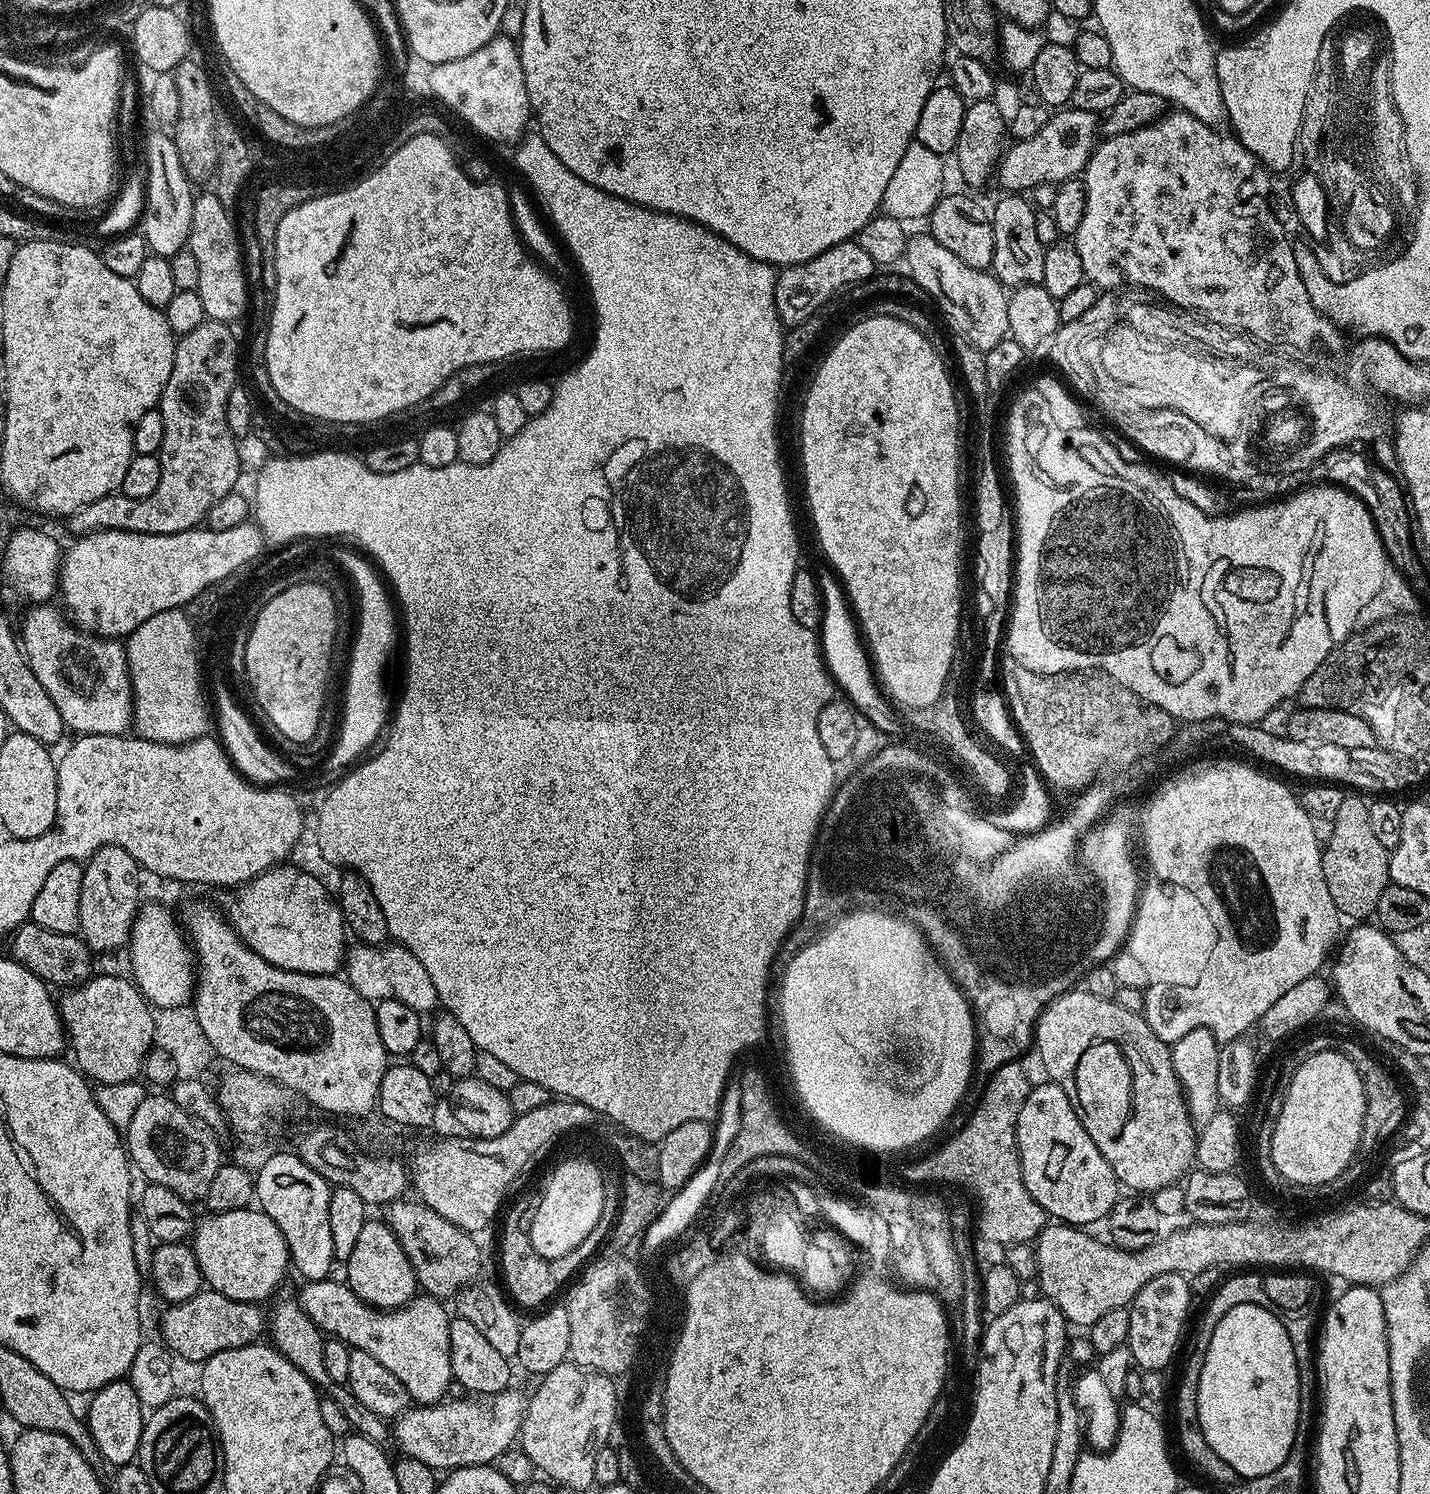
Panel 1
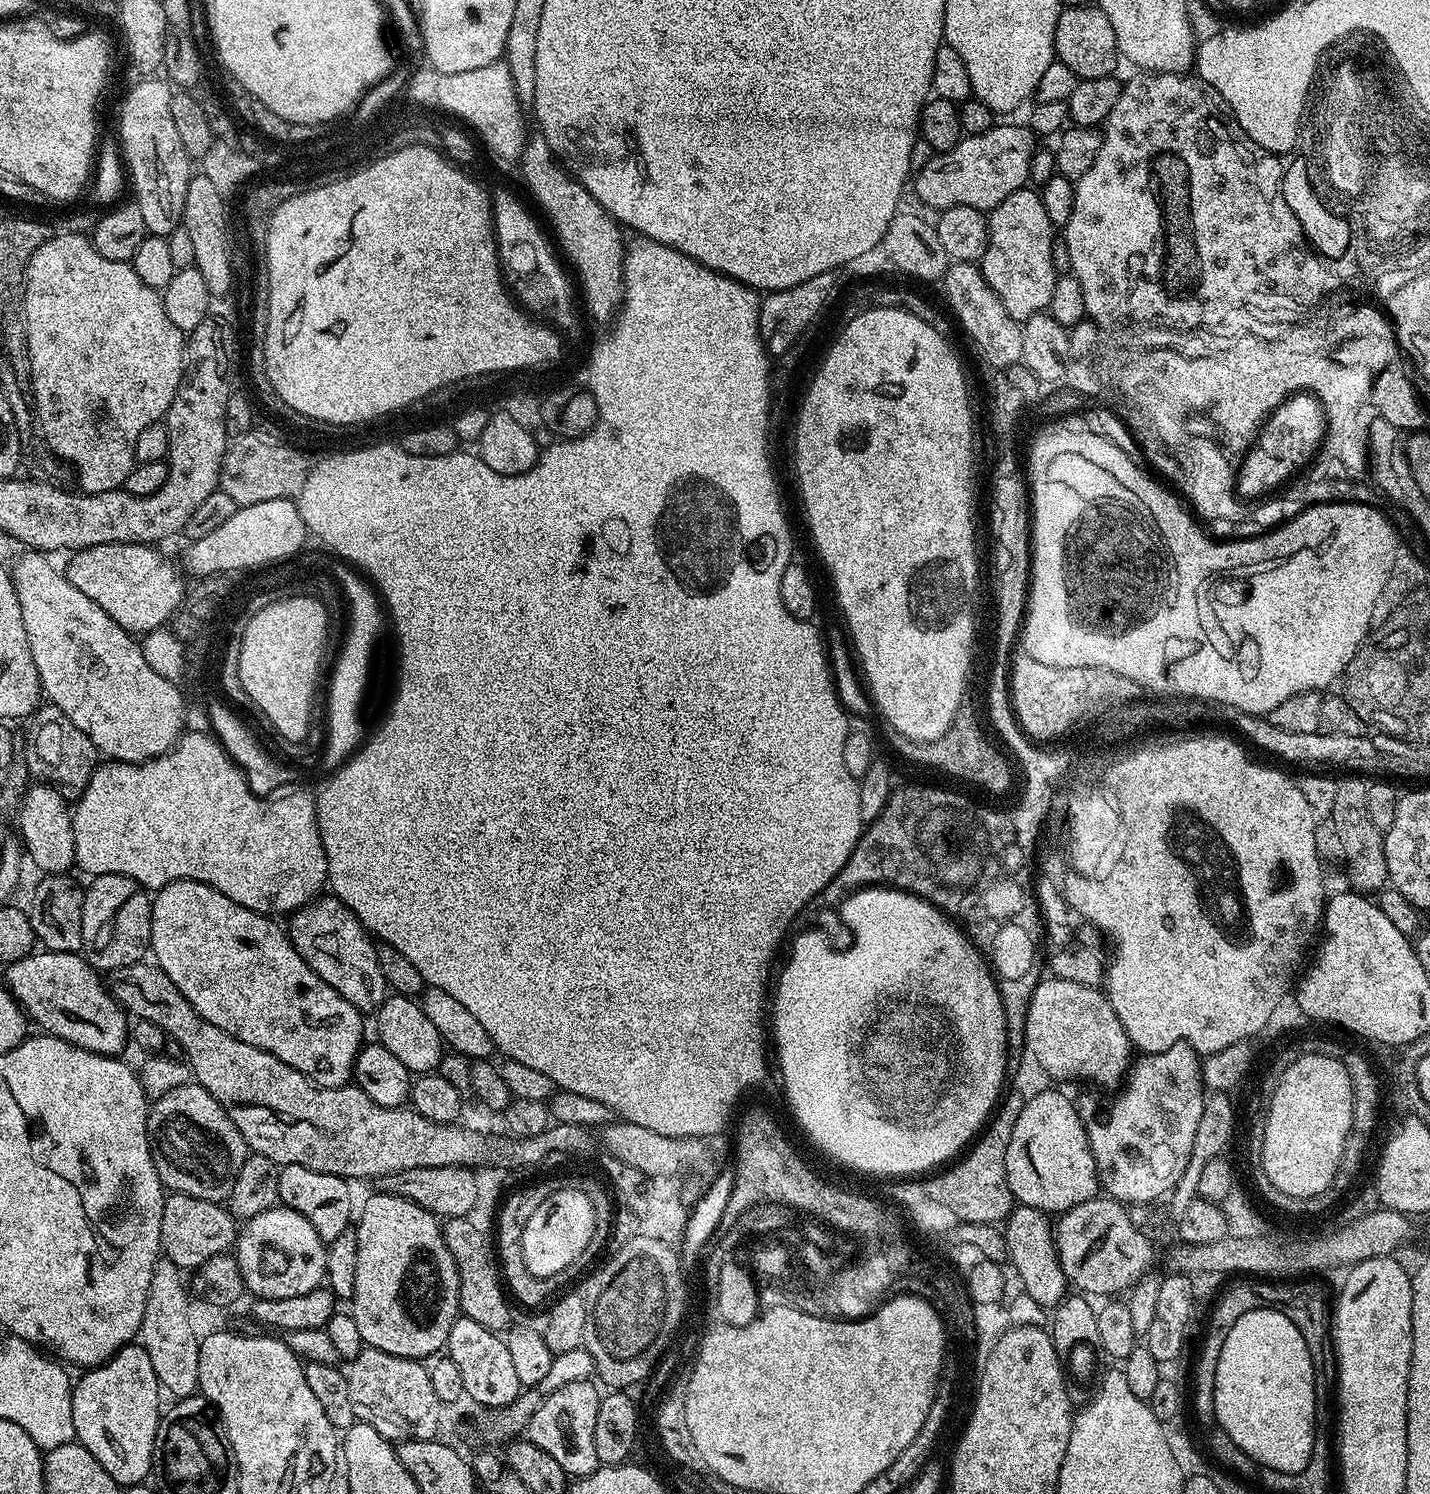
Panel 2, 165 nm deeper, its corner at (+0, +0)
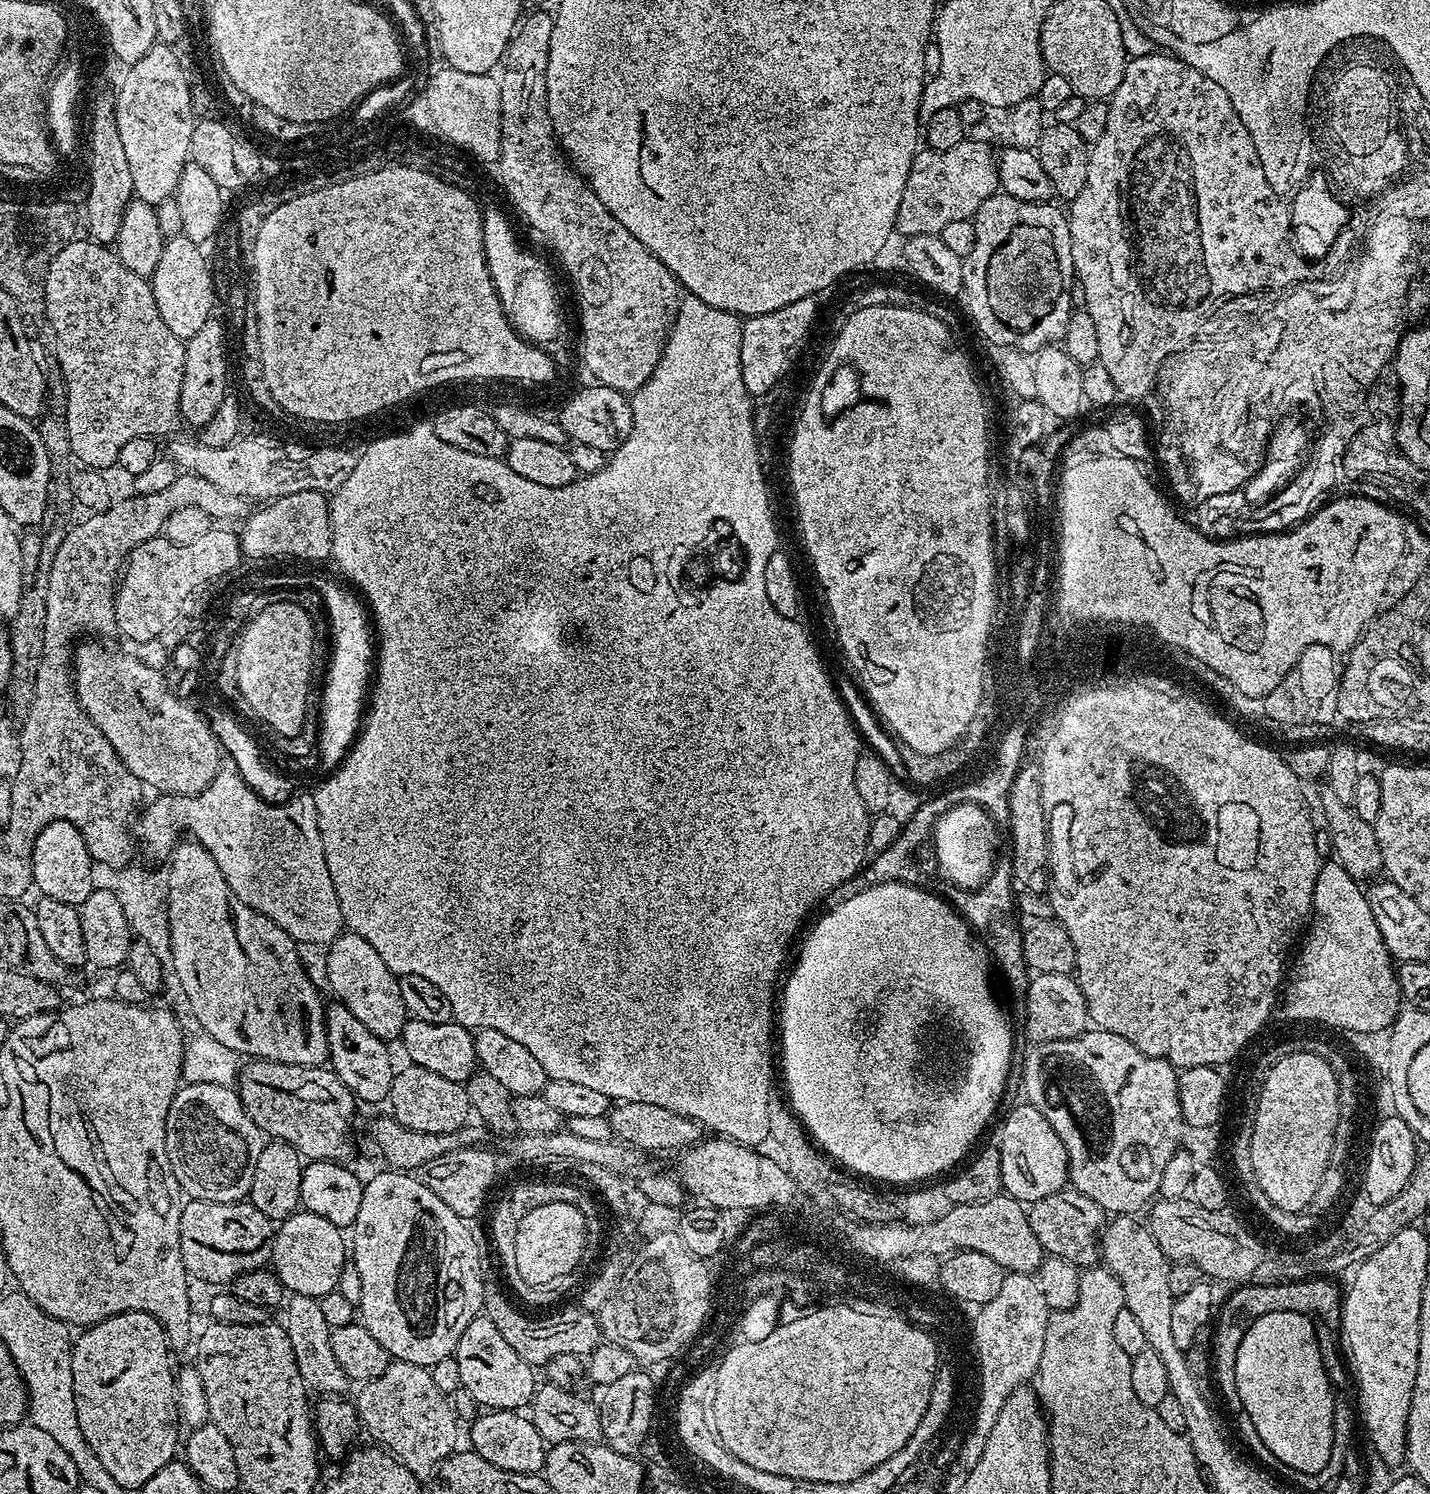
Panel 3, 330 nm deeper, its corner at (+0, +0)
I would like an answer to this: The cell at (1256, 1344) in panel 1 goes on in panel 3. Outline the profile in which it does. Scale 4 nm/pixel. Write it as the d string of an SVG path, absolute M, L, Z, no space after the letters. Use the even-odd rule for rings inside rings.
M1278 1310L1270 1314L1262 1314L1262 1318L1258 1318L1248 1327L1242 1342L1238 1346L1238 1354L1234 1362L1234 1378L1236 1379L1234 1391L1236 1391L1237 1398L1240 1399L1241 1406L1244 1407L1245 1414L1248 1415L1247 1423L1253 1426L1259 1437L1262 1438L1262 1442L1265 1444L1265 1453L1274 1454L1278 1461L1292 1467L1294 1471L1305 1472L1310 1476L1314 1476L1318 1470L1322 1470L1322 1466L1326 1466L1326 1462L1330 1462L1330 1450L1334 1446L1334 1410L1336 1409L1338 1396L1337 1393L1332 1393L1334 1385L1329 1380L1326 1374L1326 1366L1322 1362L1313 1317L1305 1316L1302 1312L1291 1312L1290 1310Z

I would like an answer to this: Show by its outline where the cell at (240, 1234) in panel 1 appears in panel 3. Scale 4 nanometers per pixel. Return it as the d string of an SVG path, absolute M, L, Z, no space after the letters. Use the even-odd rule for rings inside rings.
M297 1210L288 1216L285 1220L279 1221L278 1227L274 1232L274 1239L272 1242L272 1258L270 1261L271 1267L276 1273L276 1277L280 1279L281 1284L284 1285L285 1289L289 1293L297 1296L315 1296L317 1298L330 1294L331 1292L337 1291L338 1289L338 1278L342 1274L342 1266L346 1263L346 1236L341 1229L334 1226L334 1222L326 1222L326 1218L322 1218L318 1214L307 1210Z

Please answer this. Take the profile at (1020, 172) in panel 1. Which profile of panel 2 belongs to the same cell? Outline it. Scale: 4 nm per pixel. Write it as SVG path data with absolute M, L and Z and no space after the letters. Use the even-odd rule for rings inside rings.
M997 123L984 132L965 135L950 151L937 152L919 165L914 176L916 196L926 207L943 210L953 208L957 204L958 206L974 206L981 210L991 210L1010 194L1014 194L1014 190L1023 188L1029 183L1030 158L1036 153L1038 147L1036 133L1023 123L1020 123L1021 125L999 124Z

